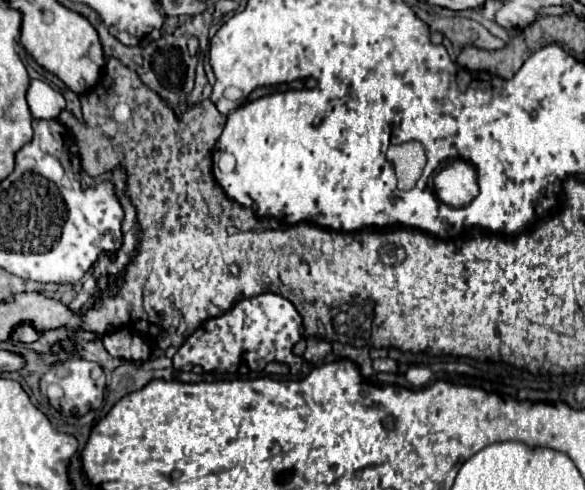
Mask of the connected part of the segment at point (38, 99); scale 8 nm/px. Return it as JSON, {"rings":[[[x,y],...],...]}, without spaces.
{"rings":[[[33,80],[27,90],[27,104],[35,118],[57,118],[59,112],[65,108],[65,98],[49,84]]]}

